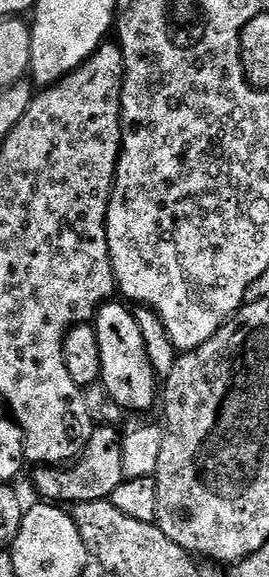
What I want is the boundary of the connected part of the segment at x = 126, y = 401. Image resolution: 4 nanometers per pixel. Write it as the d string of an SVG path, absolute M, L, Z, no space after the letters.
M106 302L97 309L95 327L99 338L99 362L101 378L99 383L107 386L114 405L129 412L145 412L159 396L159 377L153 371L143 346L143 334L139 334L133 313L124 303Z

